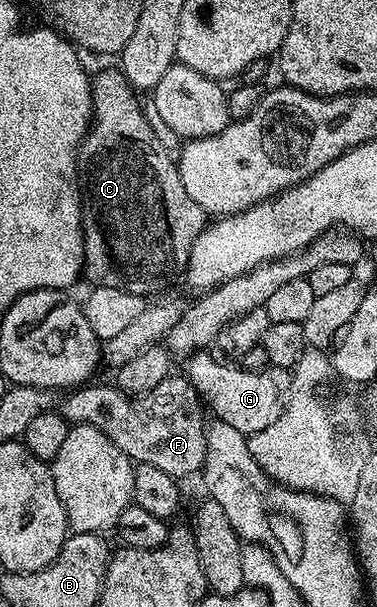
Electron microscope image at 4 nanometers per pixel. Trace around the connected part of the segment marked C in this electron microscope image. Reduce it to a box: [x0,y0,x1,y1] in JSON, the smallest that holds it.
[78,66,208,297]

